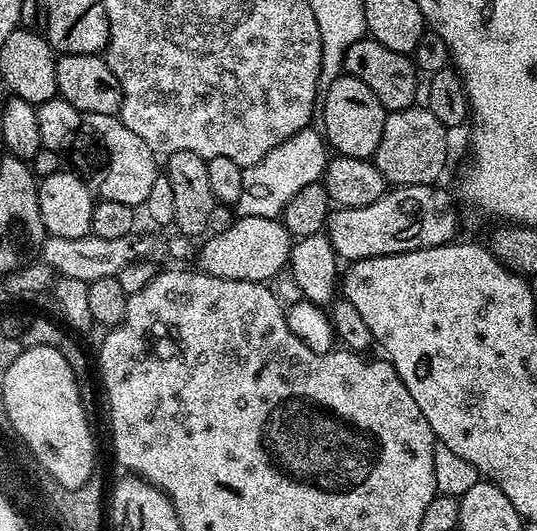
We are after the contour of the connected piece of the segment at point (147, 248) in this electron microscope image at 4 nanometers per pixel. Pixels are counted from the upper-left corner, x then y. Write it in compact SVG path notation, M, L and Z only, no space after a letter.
M92 234L75 239L49 236L42 244L39 256L42 263L53 267L58 275L91 282L116 276L129 264L153 260L160 250L161 246L155 237L140 234L123 238L99 238Z

